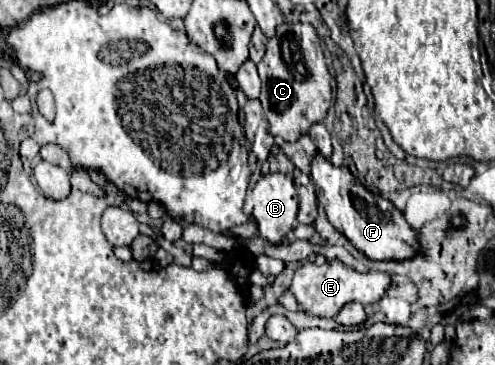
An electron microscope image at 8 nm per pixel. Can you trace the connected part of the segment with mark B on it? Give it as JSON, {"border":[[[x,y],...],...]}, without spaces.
{"border":[[[270,173],[270,175],[260,177],[260,181],[254,185],[254,189],[246,195],[244,213],[256,223],[262,239],[270,241],[272,245],[282,243],[282,239],[292,229],[296,215],[298,215],[298,193],[296,193],[296,185],[294,185],[292,177],[284,175],[284,173]]]}

